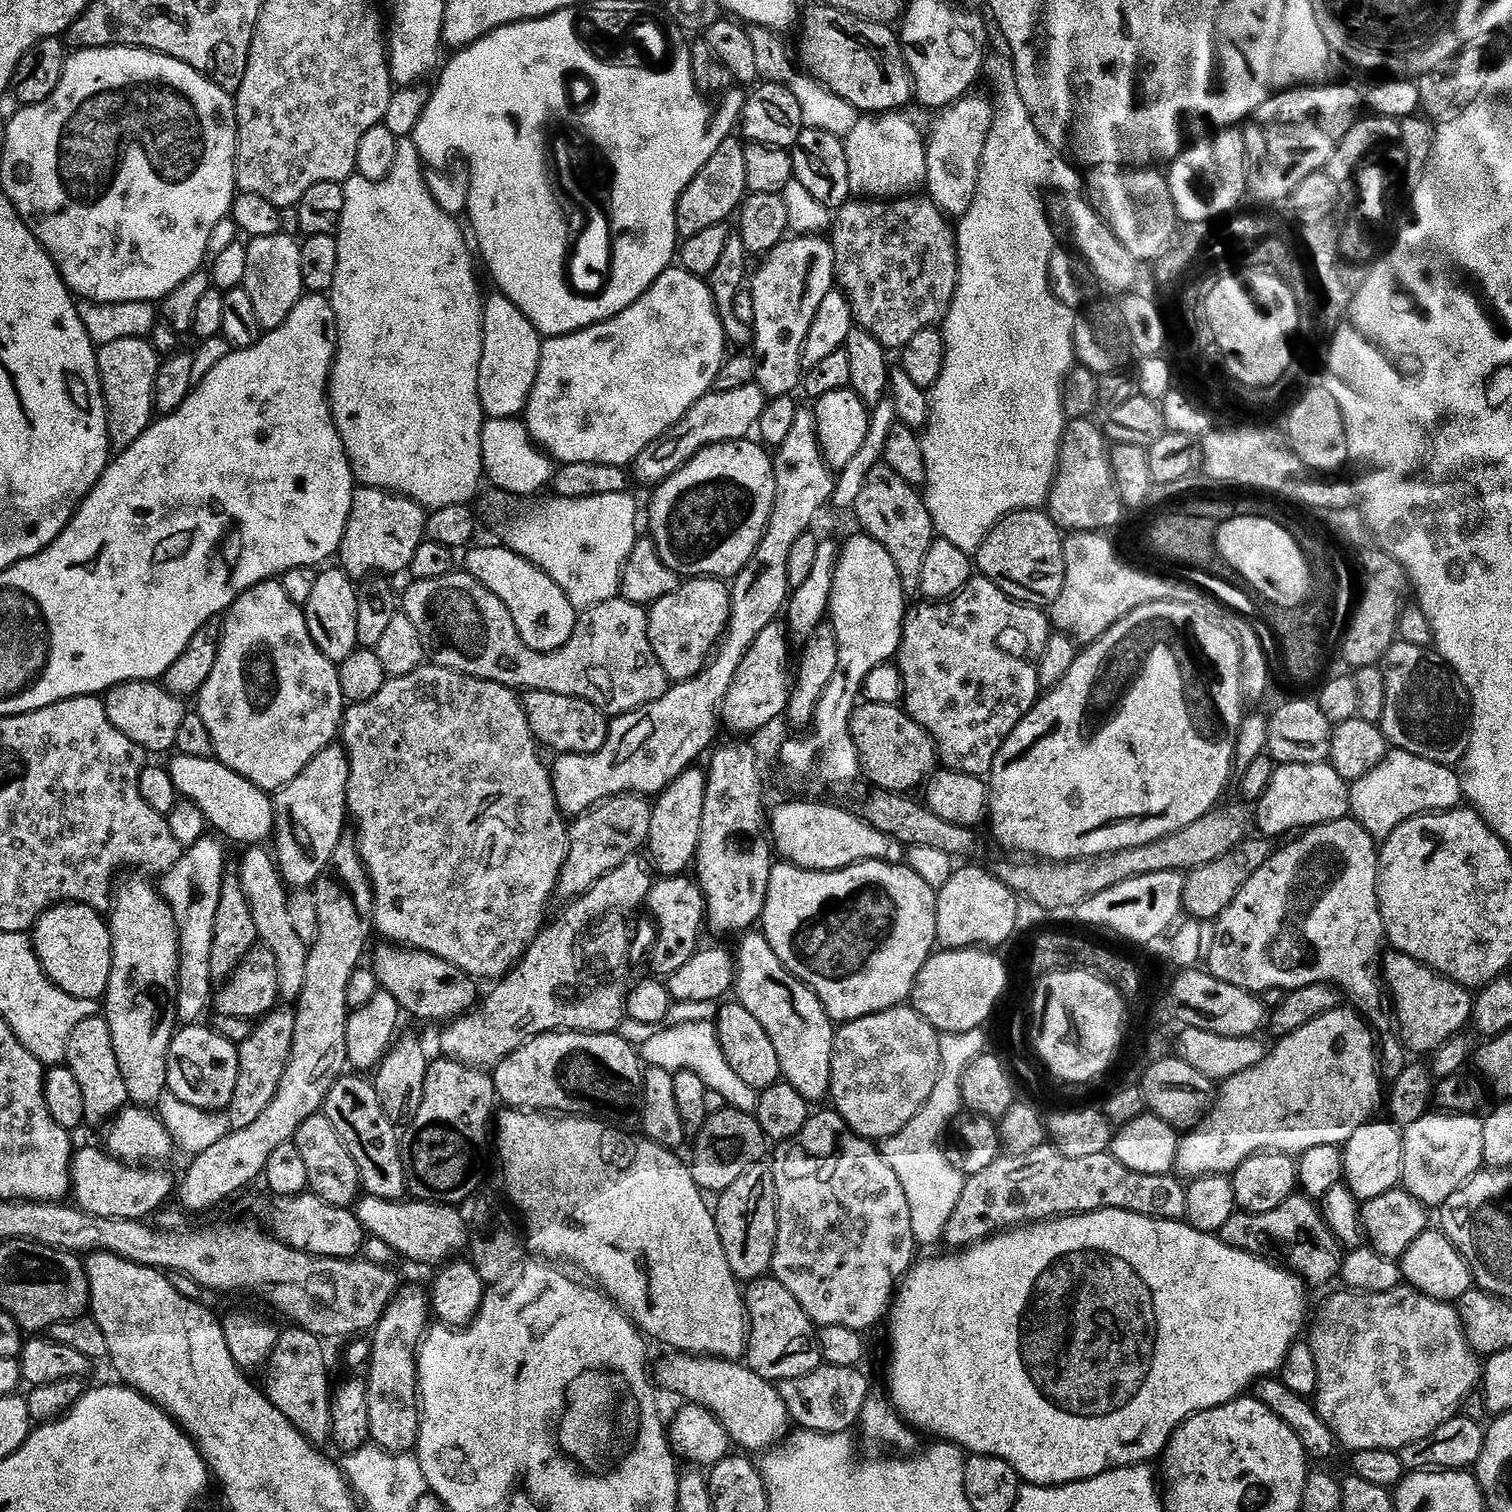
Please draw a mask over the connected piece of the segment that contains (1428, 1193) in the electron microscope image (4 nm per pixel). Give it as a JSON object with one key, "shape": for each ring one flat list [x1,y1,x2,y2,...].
{"shape":[[1429,1114,1418,1118,1403,1129,1402,1187,1418,1198,1429,1209,1444,1205,1450,1194,1457,1192,1468,1180,1485,1167,1482,1154,1482,1130,1484,1121,1479,1115,1454,1116]]}

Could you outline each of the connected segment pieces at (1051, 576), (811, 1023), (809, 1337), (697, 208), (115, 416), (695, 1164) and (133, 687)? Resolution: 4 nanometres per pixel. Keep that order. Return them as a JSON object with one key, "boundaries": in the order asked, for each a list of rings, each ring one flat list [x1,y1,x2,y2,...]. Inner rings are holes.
{"boundaries":[[[1021,510,1011,512,995,524,986,534,982,546,974,554,979,575,985,576,998,590,1005,592,1011,600,1018,604,1030,604,1034,608,1047,609,1062,592,1064,581,1064,536,1057,528,1052,517,1044,510]],[[781,960,778,962,741,962,736,963,736,983,734,996,739,1004,746,1006,758,1022,762,1022,762,1030,770,1034,770,1042,774,1042,774,1051,778,1053,778,1066,783,1083,789,1084,798,1094,807,1098,813,1096,827,1097,832,1090,832,1047,836,1041,834,1022,826,1014,822,1002,812,993]],[[775,1278,751,1281,743,1289,744,1307,748,1317,746,1363,758,1378,779,1382,786,1378,802,1378,820,1367,820,1337,817,1325,798,1306,798,1298]],[[735,135,727,136,710,154,710,160,682,190,682,194,676,203,676,234,677,237,687,238,698,234,709,226,731,221,737,215,741,201,744,200,748,187,746,186,746,154,744,153,745,141],[737,139,737,140,736,140]],[[122,338,122,342,99,345,96,361,104,405,108,407,108,443,111,451,119,454,130,450,154,422,154,390,162,357,148,340]],[[730,1107,709,1115,706,1126,702,1126,694,1138,694,1144,696,1149,690,1159,692,1177,698,1187,708,1194,719,1194,734,1186,734,1182,738,1182,750,1166,761,1163,770,1152,770,1141,755,1115]],[[132,680,129,684,118,684,108,689,103,697,110,722,130,738,145,753,172,752,176,746,178,730,182,726,182,718,186,715,185,701,181,697,170,694,159,683,151,680]]]}

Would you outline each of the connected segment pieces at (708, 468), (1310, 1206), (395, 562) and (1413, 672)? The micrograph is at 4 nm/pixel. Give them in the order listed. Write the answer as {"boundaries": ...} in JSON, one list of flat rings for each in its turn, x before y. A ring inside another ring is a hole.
{"boundaries":[[[745,438,743,440,722,442,721,444,711,444,708,448,697,452,694,458,690,458,690,462,686,462,674,474,670,474,670,478,666,478,653,491,656,493,653,494,652,505,648,508,648,528,652,531,649,532,650,539,658,550,658,558,662,558,662,562,666,562,666,566,670,566,670,570,674,570,681,578,715,578,728,582,736,577,748,565,750,558,754,558,754,554,764,537,764,531,768,529,768,518,772,513,772,506,776,497,773,463,773,457,763,443,752,438]],[[1293,1194,1282,1202,1282,1206,1266,1210,1266,1214,1238,1210,1226,1221,1226,1226,1222,1226,1218,1235,1226,1246,1259,1256,1261,1260,1275,1262,1299,1277,1305,1285,1313,1284,1320,1288,1341,1275,1341,1246,1324,1220,1324,1213,1317,1201,1303,1194]],[[363,486,357,487,352,494,352,505,350,506,350,518,346,522,346,530,342,534,342,542,340,543,340,550,338,553,339,567,344,569,344,573,354,582,363,582,369,578,379,577,381,574,388,574,384,572,401,572,407,573,410,562,414,562,414,554,418,551,418,546,424,543,426,537,424,534,424,521,426,519,425,509,420,505,415,504,413,500,407,500,404,496,398,496,395,492,383,492,380,488,366,488]],[[1397,639,1384,651,1382,671,1386,686,1380,727,1393,749,1418,754,1439,764,1457,765,1468,749,1470,705,1468,692,1435,647,1423,648]]]}

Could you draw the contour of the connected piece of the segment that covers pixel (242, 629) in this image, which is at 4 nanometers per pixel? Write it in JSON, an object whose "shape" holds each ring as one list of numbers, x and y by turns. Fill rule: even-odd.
{"shape":[[273,578,246,590,222,620,218,662,206,678,198,697,200,717,208,724,216,743,216,759,234,774,242,774,265,794,285,788,326,746,341,735,346,701,339,685,339,667,325,649,310,638,303,607,290,602,283,583]]}

